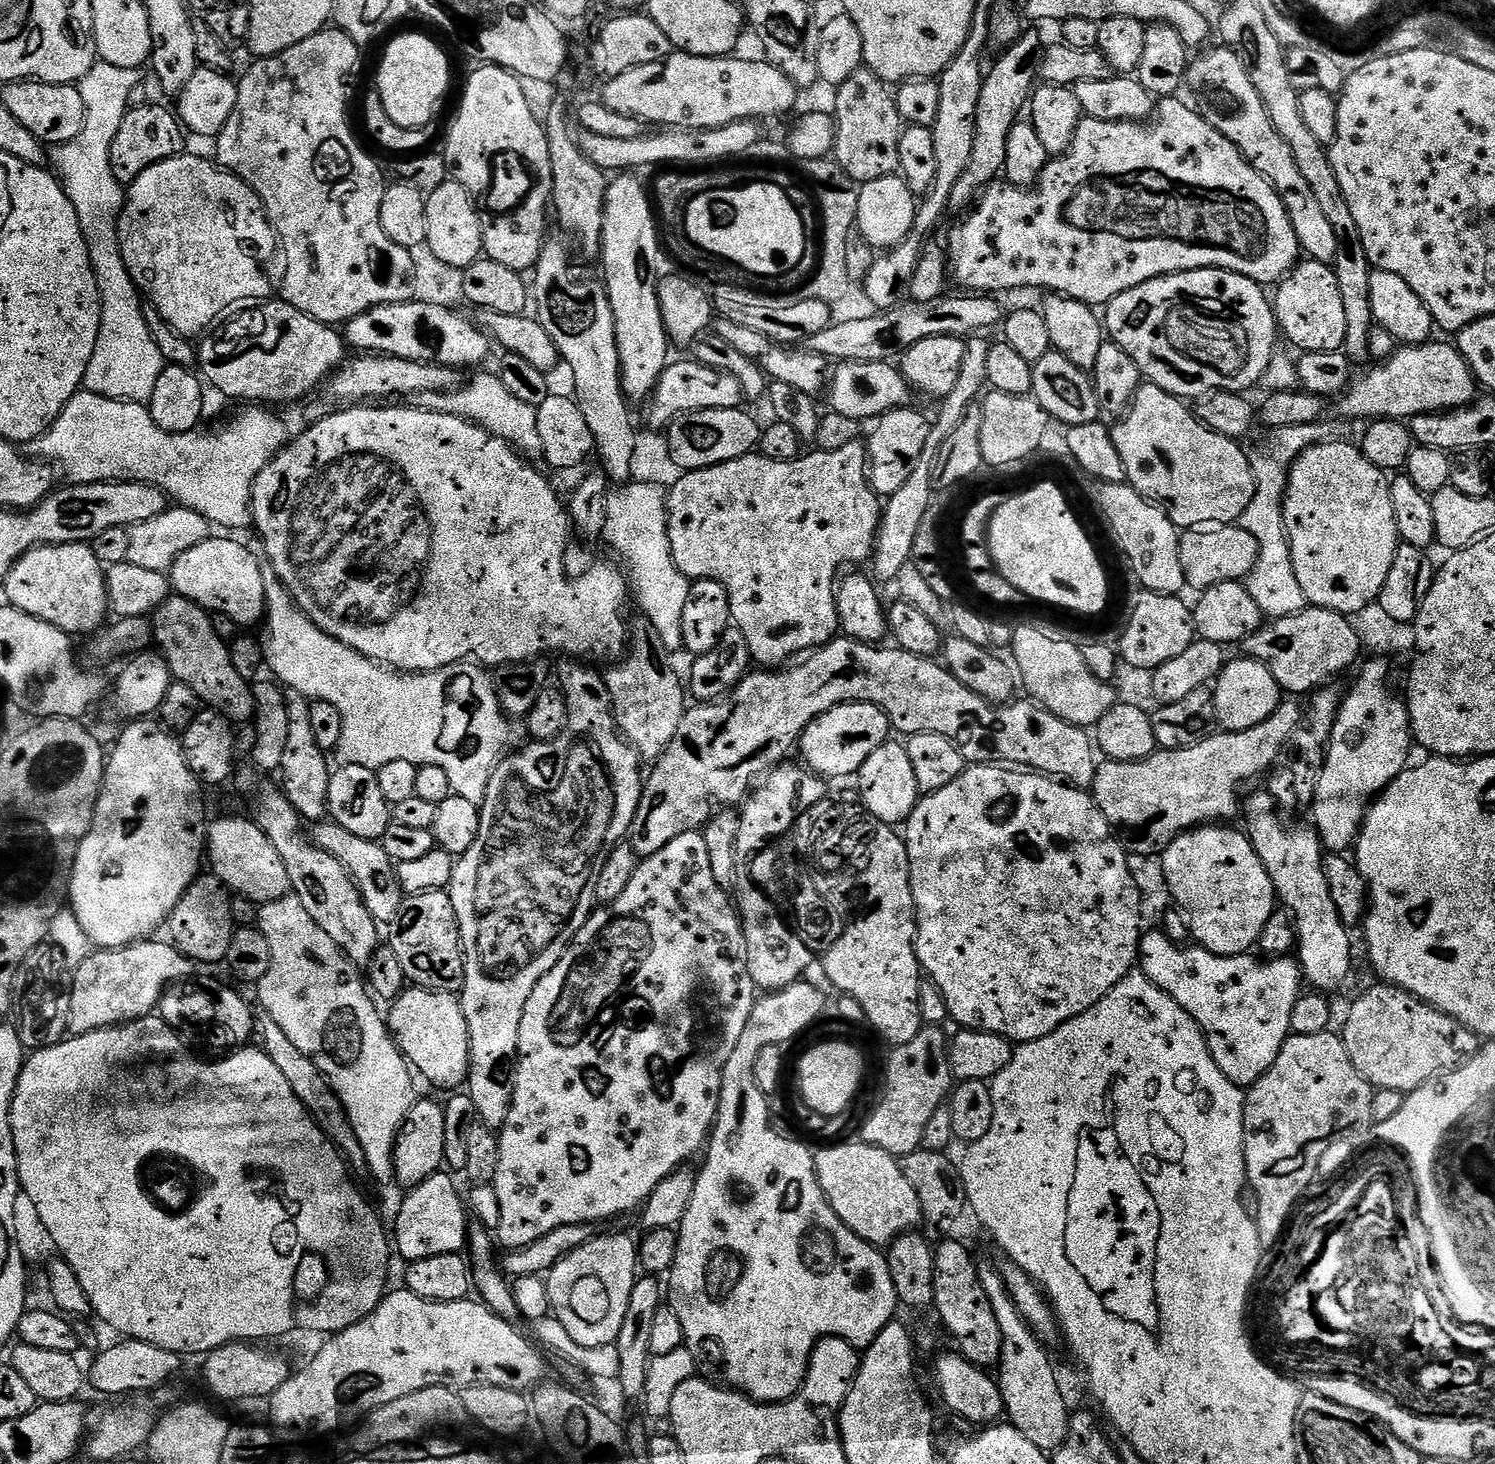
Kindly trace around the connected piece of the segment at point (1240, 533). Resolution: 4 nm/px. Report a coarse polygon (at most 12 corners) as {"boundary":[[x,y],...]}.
{"boundary":[[1239,526],[1180,538],[1185,585],[1243,581],[1258,542]]}

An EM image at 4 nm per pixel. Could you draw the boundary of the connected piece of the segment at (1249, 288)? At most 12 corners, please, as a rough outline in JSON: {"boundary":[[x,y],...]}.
{"boundary":[[1160,276],[1102,312],[1141,377],[1247,393],[1276,348],[1261,285]]}

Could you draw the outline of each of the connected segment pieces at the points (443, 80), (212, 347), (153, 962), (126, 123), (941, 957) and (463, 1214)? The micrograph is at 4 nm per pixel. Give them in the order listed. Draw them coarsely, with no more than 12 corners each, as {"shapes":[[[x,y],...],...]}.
{"shapes":[[[412,32],[389,42],[374,88],[398,126],[426,128],[451,80]],[[283,298],[198,344],[222,395],[288,404],[345,363],[335,327]],[[171,943],[101,948],[71,973],[69,1033],[151,1017],[193,975]],[[163,103],[129,107],[110,144],[110,170],[130,186],[185,151]],[[973,764],[903,825],[916,957],[1017,1045],[1137,967],[1085,789]],[[436,1172],[407,1189],[394,1248],[404,1262],[463,1253],[465,1197]]]}

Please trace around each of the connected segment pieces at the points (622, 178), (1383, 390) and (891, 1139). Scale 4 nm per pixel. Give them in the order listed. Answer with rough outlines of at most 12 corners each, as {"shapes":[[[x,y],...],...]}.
{"shapes":[[[620,174],[604,199],[604,289],[620,381],[647,401],[670,363],[654,204]],[[1451,343],[1397,347],[1339,397],[1363,422],[1408,422],[1473,403]],[[949,1037],[891,1049],[859,1139],[897,1158],[924,1143],[954,1087]]]}

